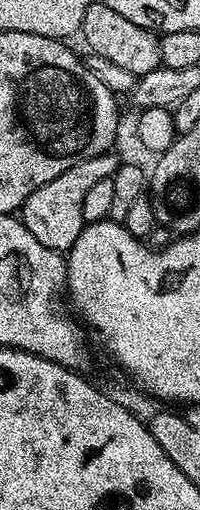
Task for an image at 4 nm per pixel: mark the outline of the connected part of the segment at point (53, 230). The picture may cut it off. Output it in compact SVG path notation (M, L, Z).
M106 152L99 156L82 158L75 162L63 176L55 176L55 180L47 180L27 200L22 204L19 217L22 224L43 244L43 248L51 248L58 252L67 252L79 240L79 232L87 223L83 220L83 199L87 196L87 191L99 180L112 178L119 165L116 153Z

